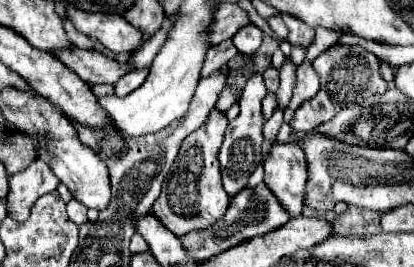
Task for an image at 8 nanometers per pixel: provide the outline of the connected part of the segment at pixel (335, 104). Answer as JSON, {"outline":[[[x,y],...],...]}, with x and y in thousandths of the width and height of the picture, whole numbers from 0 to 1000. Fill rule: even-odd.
{"outline":[[[807,161],[783,199],[773,199],[754,228],[754,243],[758,266],[773,281],[773,341],[763,348],[758,371],[729,386],[715,408],[700,453],[700,476],[715,498],[744,498],[749,483],[797,453],[797,438],[807,438],[816,408],[831,408],[836,393],[855,393],[855,378],[889,371],[894,356],[923,356],[932,341],[932,303],[918,288],[918,221],[865,169]]]}

